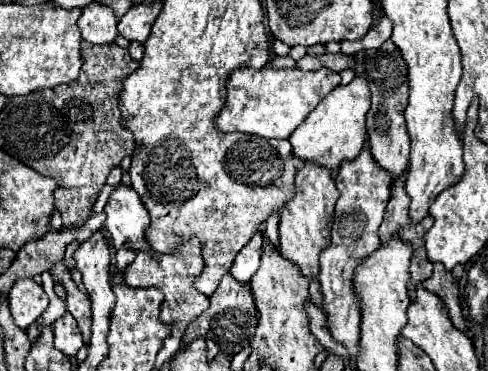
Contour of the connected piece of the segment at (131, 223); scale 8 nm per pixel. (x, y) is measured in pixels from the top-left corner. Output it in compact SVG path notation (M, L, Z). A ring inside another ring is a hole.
M119 184L105 206L105 214L105 228L111 232L115 248L129 246L133 252L153 252L145 238L145 230L151 222L149 212L143 208L143 202L133 188Z

